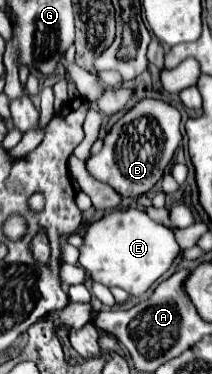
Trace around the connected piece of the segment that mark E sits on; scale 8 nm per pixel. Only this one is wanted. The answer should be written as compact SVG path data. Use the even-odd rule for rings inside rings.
M126 208L126 210L112 210L112 212L104 214L100 220L90 222L90 226L86 228L86 234L84 234L84 244L80 246L78 264L90 274L92 280L96 280L96 282L100 282L100 284L104 284L108 288L118 286L118 288L126 290L130 296L140 296L158 278L162 278L168 272L168 268L172 266L178 252L180 252L180 248L178 248L170 228L154 222L144 210Z

